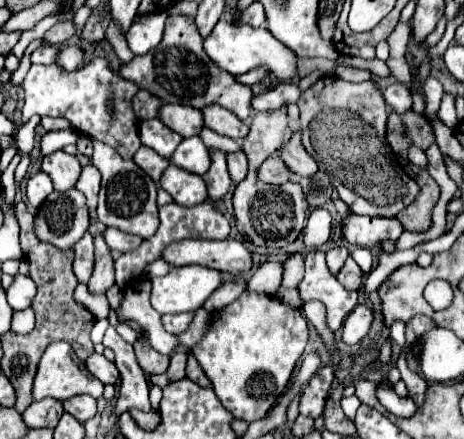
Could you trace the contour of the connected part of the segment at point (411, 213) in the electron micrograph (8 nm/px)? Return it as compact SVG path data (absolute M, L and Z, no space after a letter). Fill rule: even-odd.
M411 164L411 178L421 186L421 194L397 218L403 222L403 226L407 230L423 232L423 230L427 230L431 226L431 212L433 212L433 206L439 200L441 190L439 190L437 182L431 176L427 178L427 170L425 168L417 168L417 166Z

